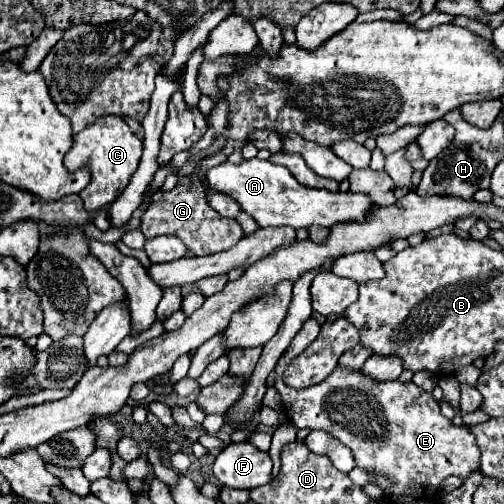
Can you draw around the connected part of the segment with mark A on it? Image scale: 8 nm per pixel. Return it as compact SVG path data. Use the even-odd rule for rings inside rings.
M250 159L242 161L240 165L222 163L206 173L208 187L220 193L226 193L234 197L242 211L246 211L250 217L256 219L260 227L282 227L290 225L294 229L300 227L312 227L320 225L326 229L332 229L340 223L362 223L366 221L370 209L374 207L372 199L368 195L356 195L356 193L330 193L326 189L310 189L300 185L288 169L282 165L274 165L270 161Z

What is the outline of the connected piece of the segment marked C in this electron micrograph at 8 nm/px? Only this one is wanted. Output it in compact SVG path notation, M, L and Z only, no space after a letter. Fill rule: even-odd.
M100 117L100 121L94 121L88 125L88 129L82 129L74 135L74 147L66 153L64 165L74 171L80 167L88 167L92 171L90 185L80 193L84 201L86 211L98 211L110 203L126 189L130 177L138 169L142 155L142 141L132 133L132 129L126 125L122 117Z

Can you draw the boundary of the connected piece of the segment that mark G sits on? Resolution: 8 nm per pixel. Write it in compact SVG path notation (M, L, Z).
M196 173L182 177L172 191L156 191L150 207L142 215L142 233L146 239L154 239L158 235L176 235L190 251L194 251L196 257L226 251L228 247L236 245L240 237L244 237L244 231L240 231L242 227L236 219L224 219L208 205L206 185Z

